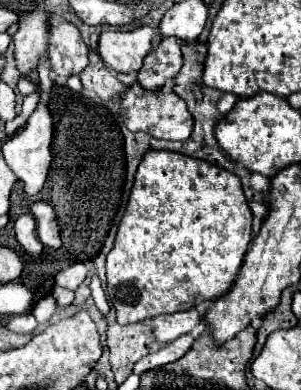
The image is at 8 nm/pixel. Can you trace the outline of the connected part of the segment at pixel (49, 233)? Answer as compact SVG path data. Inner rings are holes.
M34 202L30 206L30 214L36 218L40 242L45 247L59 249L62 245L62 240L60 240L60 230L58 230L54 208L50 204L46 204L46 202Z

